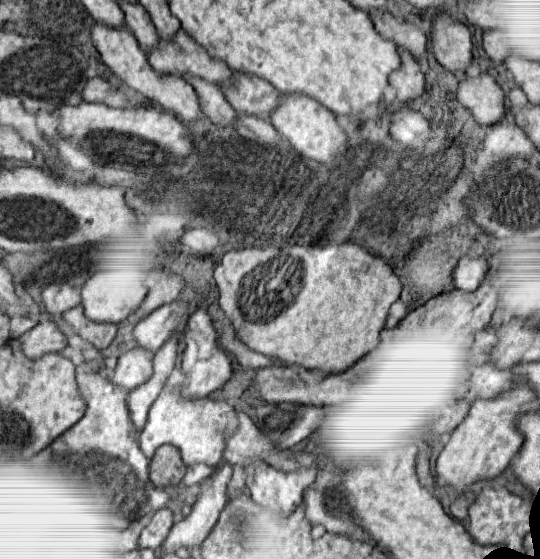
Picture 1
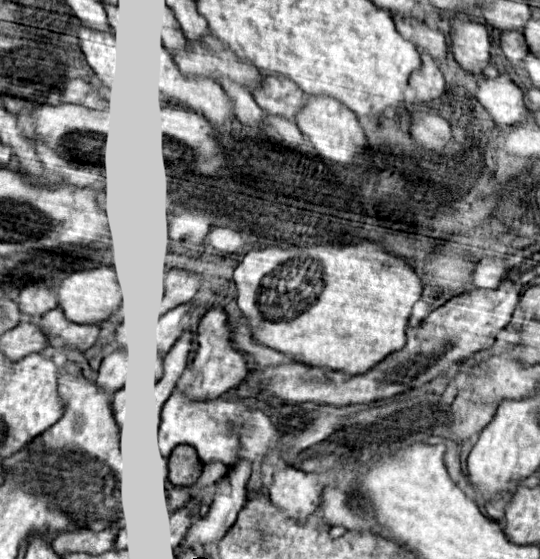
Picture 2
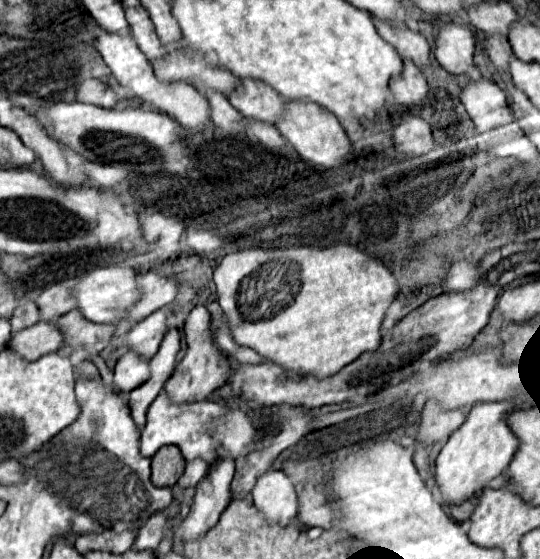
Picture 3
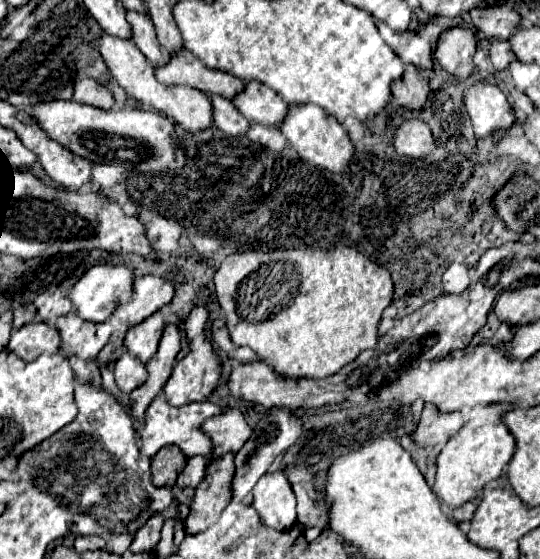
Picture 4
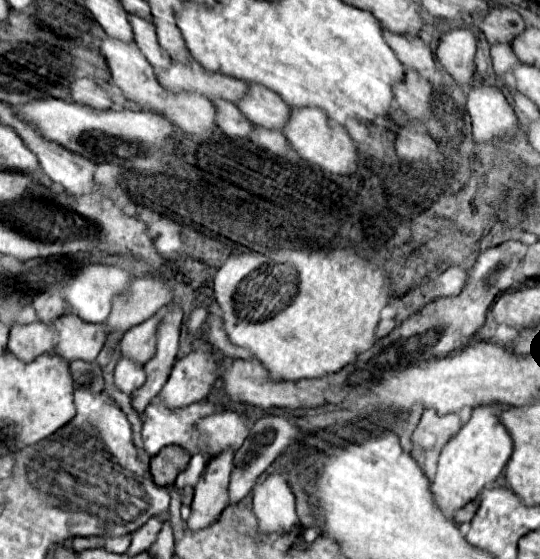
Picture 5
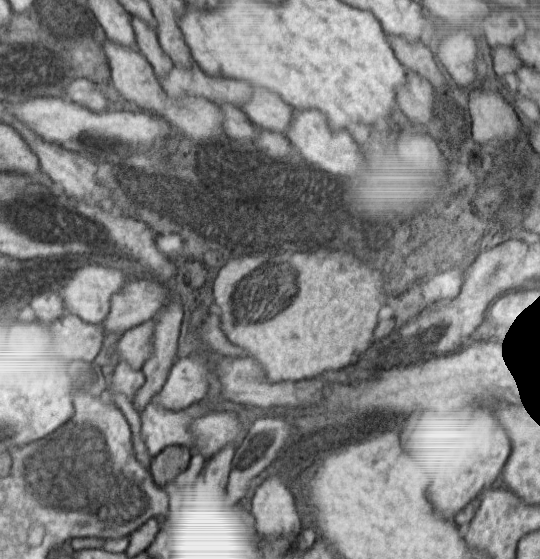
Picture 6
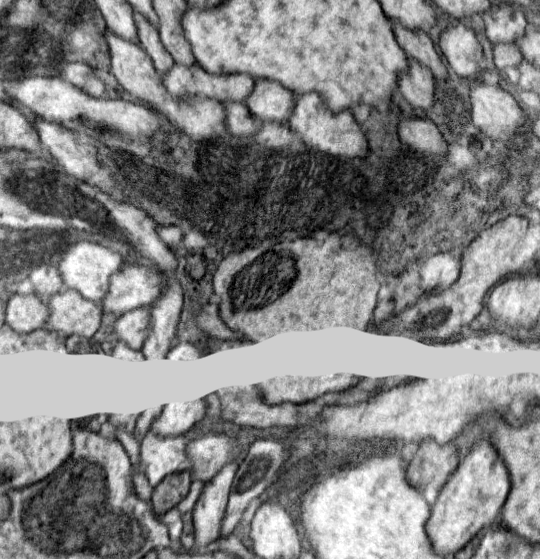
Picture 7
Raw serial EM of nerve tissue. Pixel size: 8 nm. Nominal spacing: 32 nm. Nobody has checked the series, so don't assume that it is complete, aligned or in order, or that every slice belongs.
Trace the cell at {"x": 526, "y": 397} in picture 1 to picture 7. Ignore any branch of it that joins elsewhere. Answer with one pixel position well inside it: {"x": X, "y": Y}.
{"x": 474, "y": 498}

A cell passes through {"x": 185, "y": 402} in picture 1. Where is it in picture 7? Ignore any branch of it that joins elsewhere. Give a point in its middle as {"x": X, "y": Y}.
{"x": 159, "y": 457}

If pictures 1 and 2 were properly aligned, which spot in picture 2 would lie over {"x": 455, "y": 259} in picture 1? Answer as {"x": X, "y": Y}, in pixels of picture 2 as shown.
{"x": 477, "y": 258}

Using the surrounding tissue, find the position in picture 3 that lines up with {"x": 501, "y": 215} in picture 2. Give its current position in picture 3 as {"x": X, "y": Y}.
{"x": 478, "y": 216}

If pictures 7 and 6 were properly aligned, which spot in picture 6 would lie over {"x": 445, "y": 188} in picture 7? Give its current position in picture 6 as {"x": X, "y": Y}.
{"x": 445, "y": 210}

